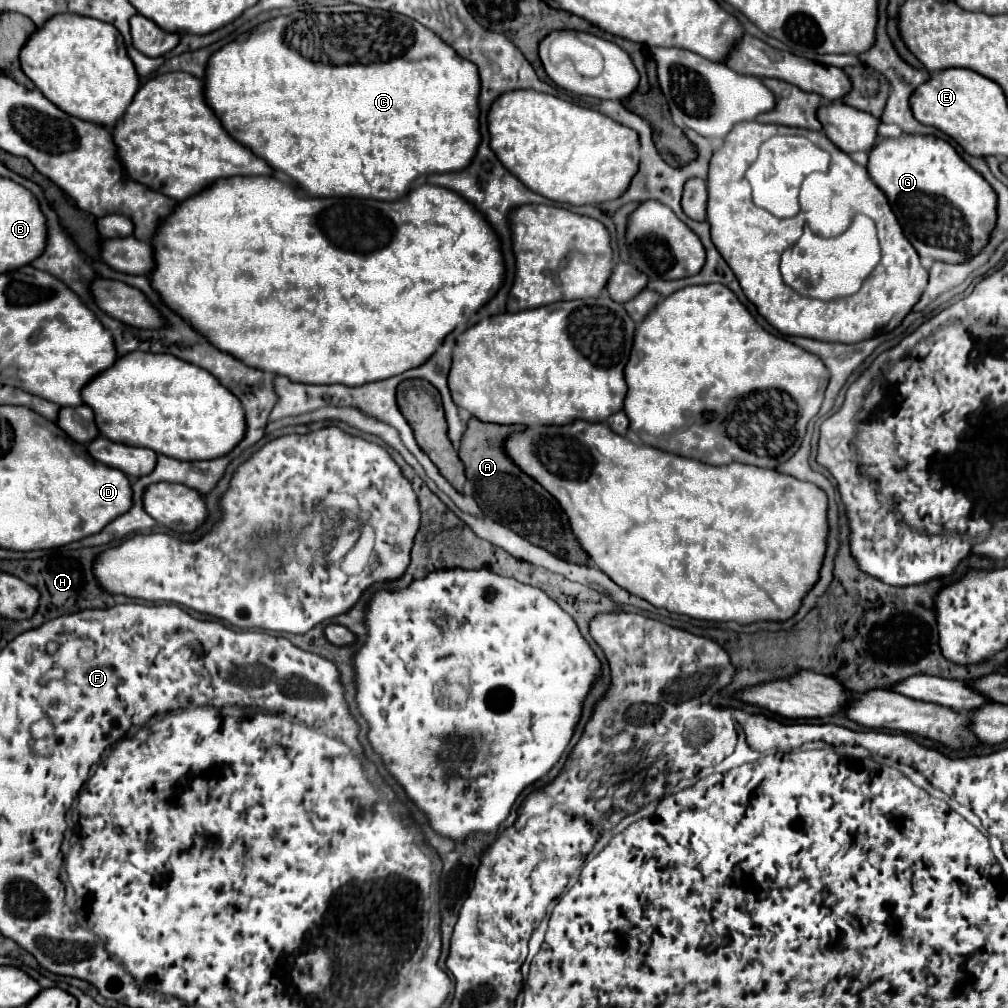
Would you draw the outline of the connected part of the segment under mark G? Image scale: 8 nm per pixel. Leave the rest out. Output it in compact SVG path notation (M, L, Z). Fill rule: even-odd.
M902 134L896 138L878 140L868 152L866 168L874 184L886 194L906 238L922 258L926 256L932 260L958 264L966 262L986 246L996 224L996 194L990 184L986 184L986 180L982 180L982 176L974 172L946 140L920 134Z

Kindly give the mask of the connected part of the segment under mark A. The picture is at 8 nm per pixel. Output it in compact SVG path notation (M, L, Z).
M474 416L468 420L468 428L462 436L458 454L466 468L466 480L474 500L478 502L478 506L486 516L512 528L532 544L550 550L562 560L570 560L576 564L588 562L588 556L578 546L560 504L536 480L526 476L514 462L510 462L508 456L504 454L502 442L512 430L514 426L486 424Z

